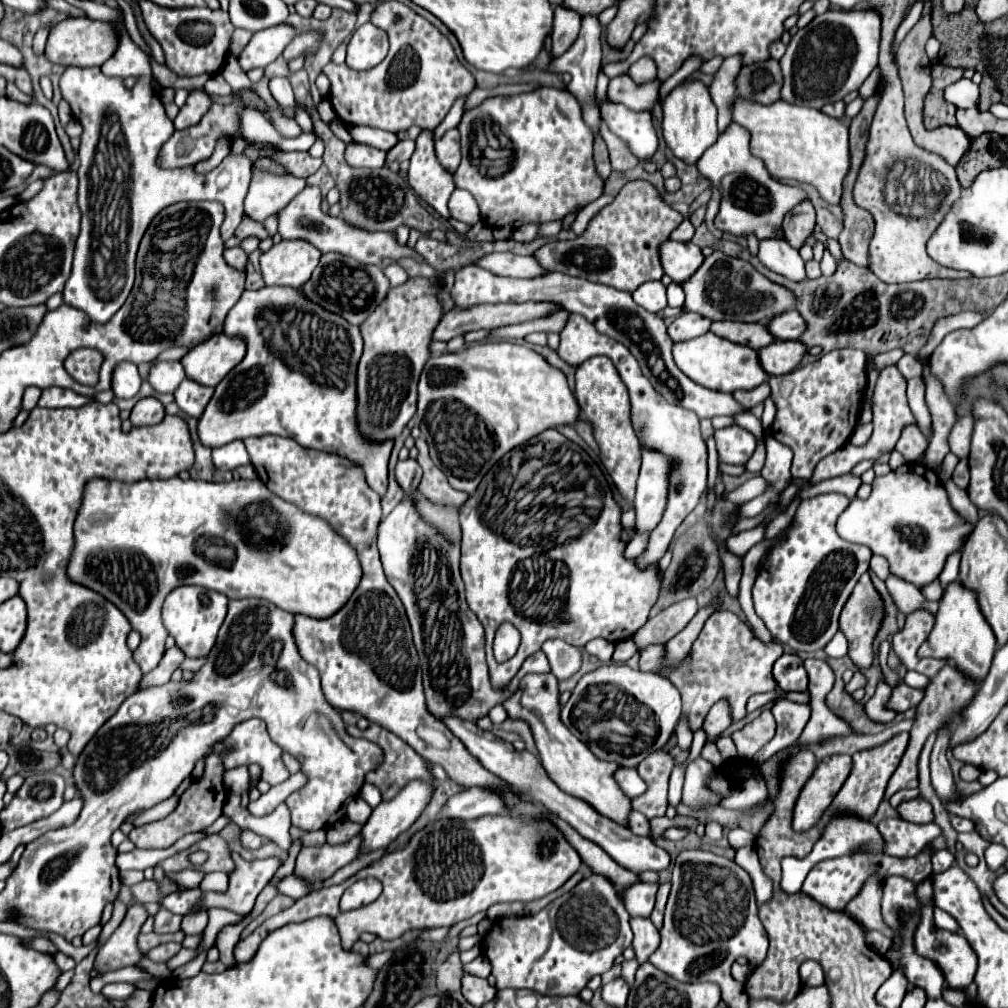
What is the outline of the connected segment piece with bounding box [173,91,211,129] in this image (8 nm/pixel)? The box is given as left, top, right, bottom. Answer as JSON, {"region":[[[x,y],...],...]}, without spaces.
{"region":[[[193,91],[187,97],[187,103],[181,107],[179,115],[175,117],[175,129],[187,129],[191,125],[197,125],[201,117],[209,111],[211,99],[203,91]]]}

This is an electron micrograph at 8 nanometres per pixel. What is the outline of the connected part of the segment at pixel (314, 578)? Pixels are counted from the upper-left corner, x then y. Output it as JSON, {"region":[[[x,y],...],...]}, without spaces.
{"region":[[[91,479],[85,485],[83,491],[83,499],[81,499],[81,507],[77,511],[75,517],[75,525],[73,525],[73,533],[75,533],[75,545],[73,545],[73,553],[67,565],[67,577],[73,583],[79,583],[99,595],[103,595],[107,601],[111,601],[133,625],[135,631],[139,631],[141,635],[141,645],[133,651],[135,661],[139,663],[139,667],[143,669],[143,673],[149,673],[151,669],[155,669],[165,653],[165,639],[167,639],[167,629],[161,623],[161,605],[165,601],[165,597],[181,587],[181,585],[199,585],[205,589],[213,589],[213,591],[221,591],[225,593],[229,599],[245,599],[245,597],[259,597],[259,599],[267,599],[271,603],[275,603],[277,607],[289,611],[289,613],[299,613],[299,615],[307,615],[313,619],[327,619],[331,615],[335,615],[353,595],[353,591],[357,589],[359,581],[361,581],[361,563],[357,559],[357,553],[353,547],[349,547],[349,543],[331,529],[331,525],[327,521],[323,521],[317,515],[309,515],[305,511],[301,511],[299,507],[295,507],[293,503],[287,503],[283,499],[279,499],[277,495],[273,495],[259,479],[253,481],[229,481],[229,483],[205,483],[205,481],[195,481],[195,479],[143,479],[137,483],[121,483],[121,481],[109,481],[109,479]]]}

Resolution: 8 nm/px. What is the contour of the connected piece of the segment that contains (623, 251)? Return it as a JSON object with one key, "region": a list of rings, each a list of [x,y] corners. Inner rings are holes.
{"region":[[[631,181],[621,189],[615,201],[607,205],[607,215],[603,211],[597,213],[581,237],[547,243],[535,253],[535,257],[549,271],[561,271],[565,275],[583,277],[593,283],[633,293],[633,289],[647,281],[661,281],[665,273],[657,257],[657,245],[667,241],[681,221],[683,215],[669,207],[651,183]]]}

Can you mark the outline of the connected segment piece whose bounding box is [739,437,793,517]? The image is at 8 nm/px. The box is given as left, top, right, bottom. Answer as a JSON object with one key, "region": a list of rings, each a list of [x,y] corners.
{"region":[[[767,437],[767,461],[765,467],[761,469],[761,477],[767,481],[769,487],[765,493],[739,507],[741,517],[757,517],[769,505],[779,503],[781,491],[791,483],[791,473],[789,473],[791,457],[793,457],[791,449],[785,449],[785,445],[781,445],[773,437]]]}

